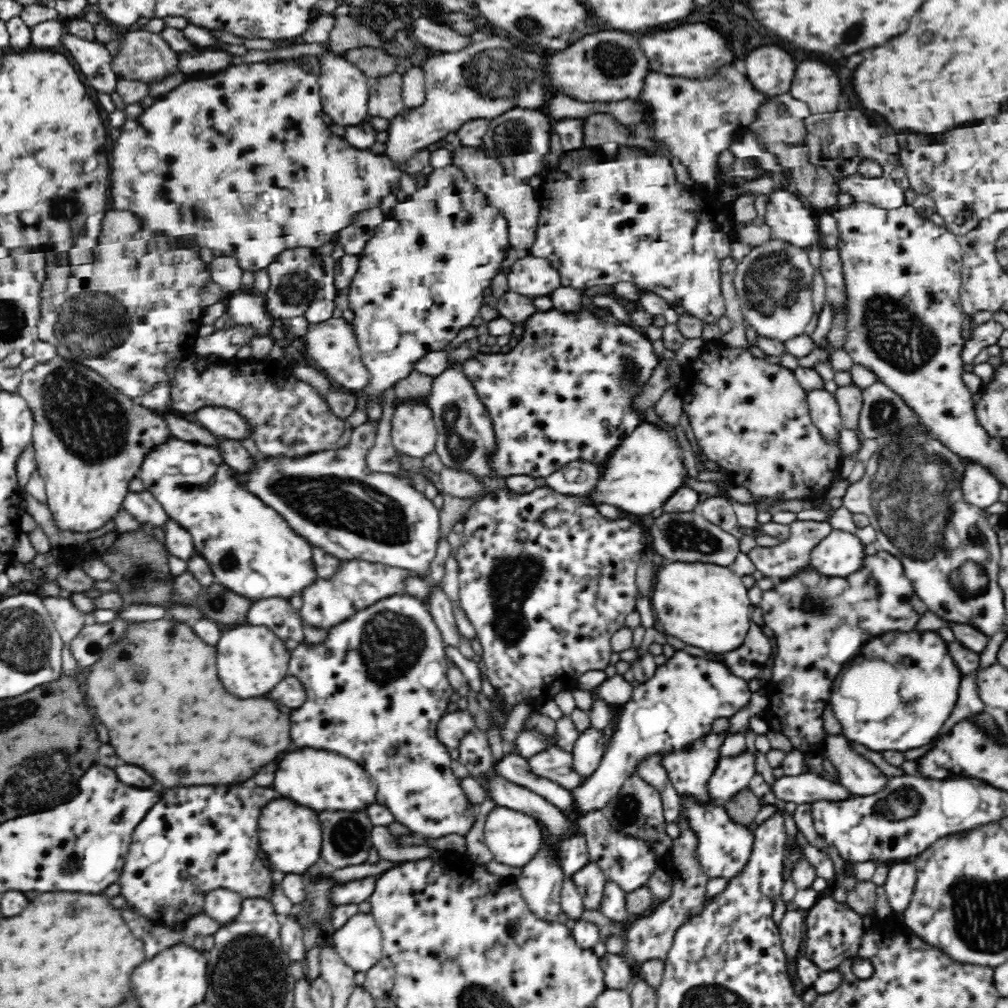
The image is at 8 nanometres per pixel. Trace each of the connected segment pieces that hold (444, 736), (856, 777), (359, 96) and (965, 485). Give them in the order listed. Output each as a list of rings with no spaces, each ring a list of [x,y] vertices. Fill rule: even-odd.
[[[456,710],[440,718],[436,736],[440,743],[448,747],[448,750],[450,748],[458,749],[462,736],[475,727],[476,722],[474,722],[474,718],[470,714]]]
[[[825,736],[822,748],[824,748],[824,753],[830,758],[830,762],[832,762],[834,768],[838,770],[839,783],[850,792],[853,792],[856,795],[866,796],[879,793],[881,790],[885,789],[889,777],[882,773],[880,768],[876,767],[872,761],[866,759],[862,755],[858,755],[852,748],[850,748],[846,736]]]
[[[324,52],[318,56],[320,74],[318,76],[319,93],[323,113],[329,115],[334,124],[342,127],[357,126],[368,118],[369,79],[362,71],[348,61],[344,55]]]
[[[968,461],[965,464],[961,487],[964,500],[984,510],[998,502],[1002,489],[990,471],[986,471],[978,463]]]

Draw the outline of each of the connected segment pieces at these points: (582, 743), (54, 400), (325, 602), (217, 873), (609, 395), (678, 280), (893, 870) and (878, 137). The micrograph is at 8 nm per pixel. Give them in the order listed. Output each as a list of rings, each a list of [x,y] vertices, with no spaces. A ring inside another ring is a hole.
[[[594,728],[579,734],[571,753],[572,769],[576,771],[576,775],[580,775],[582,782],[590,778],[592,773],[598,768],[607,742],[607,732],[602,734],[598,730],[594,730]]]
[[[58,354],[25,372],[17,393],[34,413],[31,440],[37,470],[44,479],[46,504],[60,532],[94,532],[112,521],[116,512],[123,508],[123,500],[129,493],[128,484],[138,476],[144,454],[171,436],[161,413],[151,411],[139,401],[122,394],[96,371]]]
[[[360,560],[341,561],[341,569],[335,576],[332,582],[318,579],[318,582],[312,583],[310,588],[304,590],[303,606],[297,611],[302,626],[330,629],[360,610],[373,606],[375,602],[390,596],[405,594],[404,582],[407,577],[411,577],[416,583],[414,573],[410,574],[408,570]]]
[[[192,786],[172,788],[155,804],[136,826],[126,866],[120,873],[121,895],[138,914],[160,924],[174,928],[202,913],[204,892],[214,888],[227,888],[244,898],[262,898],[271,902],[273,876],[271,869],[258,858],[258,818],[262,808],[280,794],[274,788],[232,788],[232,786]]]
[[[582,306],[576,312],[562,312],[554,308],[546,312],[536,311],[520,325],[522,326],[520,340],[510,351],[506,353],[478,352],[463,362],[463,373],[472,382],[476,393],[478,393],[478,398],[486,405],[486,409],[490,413],[490,419],[492,419],[495,449],[486,458],[488,467],[492,469],[492,473],[500,481],[507,476],[514,475],[546,478],[553,472],[560,470],[560,467],[574,461],[592,462],[592,464],[603,470],[622,439],[628,436],[637,426],[646,422],[645,411],[635,408],[634,401],[638,395],[643,393],[660,360],[652,347],[651,340],[642,332],[638,332],[636,327],[633,328],[624,324],[624,322],[620,322],[609,310],[594,308],[594,306]]]
[[[619,146],[614,160],[605,160],[596,150],[584,149],[583,151],[565,152],[559,158],[558,168],[551,173],[545,174],[546,184],[538,191],[540,203],[539,221],[536,231],[536,242],[532,246],[531,256],[545,258],[550,261],[552,268],[560,275],[561,286],[568,286],[582,291],[596,286],[596,284],[606,284],[614,286],[616,282],[633,282],[641,291],[655,292],[675,306],[681,306],[686,310],[686,314],[692,315],[705,323],[716,323],[719,318],[726,314],[725,298],[721,291],[720,260],[727,255],[731,256],[731,246],[733,235],[735,234],[735,222],[732,221],[732,202],[718,201],[716,192],[708,188],[702,188],[695,184],[694,187],[686,189],[679,184],[674,173],[674,168],[670,162],[670,156],[654,156],[647,153],[645,149],[631,147],[637,150],[626,150],[626,146]]]
[[[893,862],[889,865],[887,879],[883,886],[894,916],[903,916],[914,894],[916,881],[916,867],[911,862]]]
[[[838,110],[811,115],[804,120],[804,123],[808,129],[805,146],[810,151],[809,162],[826,168],[835,178],[858,173],[860,162],[864,158],[871,158],[880,164],[883,178],[899,180],[905,176],[904,167],[900,163],[901,149],[898,147],[896,134],[889,125],[879,128],[858,110]]]

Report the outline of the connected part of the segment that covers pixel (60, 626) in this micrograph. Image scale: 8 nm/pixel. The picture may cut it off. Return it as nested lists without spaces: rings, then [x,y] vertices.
[[[44,596],[43,602],[64,644],[70,644],[91,621],[91,616],[82,613],[68,598]]]

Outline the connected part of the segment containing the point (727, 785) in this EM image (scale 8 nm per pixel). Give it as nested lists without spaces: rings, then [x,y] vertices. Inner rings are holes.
[[[748,748],[736,756],[720,757],[712,776],[708,779],[708,792],[714,802],[721,804],[730,800],[742,788],[748,787],[756,773],[756,752]]]

